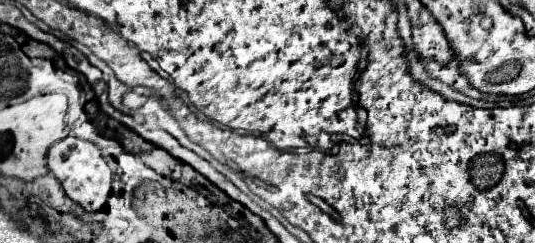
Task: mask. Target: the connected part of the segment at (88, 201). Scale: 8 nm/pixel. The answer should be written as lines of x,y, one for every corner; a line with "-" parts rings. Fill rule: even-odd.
73,136
59,140
47,152
47,166
57,176
65,194
73,202
81,204
89,212
97,212
103,208
103,204
107,202
109,192
111,192
111,170
109,170
107,162
103,160
99,148
93,142
73,138

